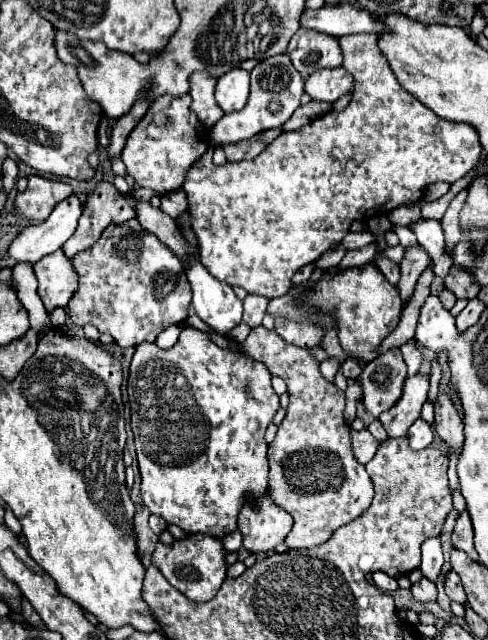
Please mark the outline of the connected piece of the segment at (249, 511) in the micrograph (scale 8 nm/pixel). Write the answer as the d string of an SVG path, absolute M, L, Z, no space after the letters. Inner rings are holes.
M265 496L245 504L239 512L239 532L243 534L243 546L251 554L269 552L279 546L291 532L291 526L291 516L273 506L271 498Z

